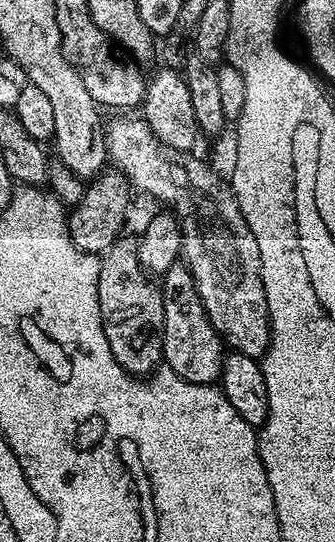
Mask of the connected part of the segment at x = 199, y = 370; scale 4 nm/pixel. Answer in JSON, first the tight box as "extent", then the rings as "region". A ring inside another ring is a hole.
{"extent":[162,261,226,384],"region":[[[177,261],[162,276],[164,293],[163,362],[178,377],[191,383],[215,384],[220,377],[226,354],[225,344],[214,329],[194,285],[194,277],[183,262]]]}

